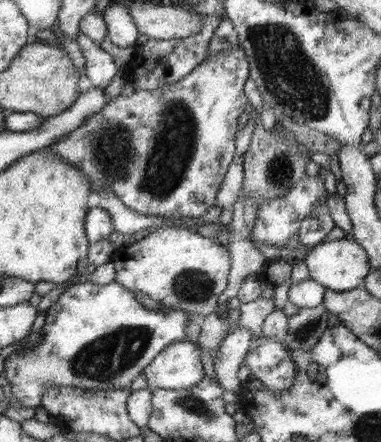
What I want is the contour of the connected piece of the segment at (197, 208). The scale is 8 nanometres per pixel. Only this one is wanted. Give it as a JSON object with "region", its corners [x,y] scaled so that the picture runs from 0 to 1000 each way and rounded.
{"region":[[[612,95],[612,106],[577,124],[549,127],[504,165],[457,190],[404,206],[352,208],[336,217],[286,222],[268,249],[241,258],[220,283],[165,305],[157,319],[129,328],[129,342],[163,353],[176,369],[218,385],[236,407],[241,432],[286,423],[331,468],[367,486],[415,493],[530,491],[567,459],[572,428],[583,423],[593,382],[619,351],[625,265],[646,253],[640,215],[659,154],[648,122]]]}

